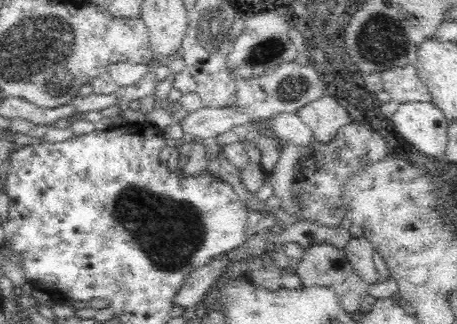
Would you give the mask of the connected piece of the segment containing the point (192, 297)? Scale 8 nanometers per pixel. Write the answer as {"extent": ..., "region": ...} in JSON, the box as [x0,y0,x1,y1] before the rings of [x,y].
{"extent":[173,254,229,307],"region":[[[225,254],[215,256],[213,260],[201,267],[194,269],[183,285],[177,291],[173,299],[173,307],[191,307],[195,306],[206,295],[211,285],[224,274],[224,270],[229,264]]]}

